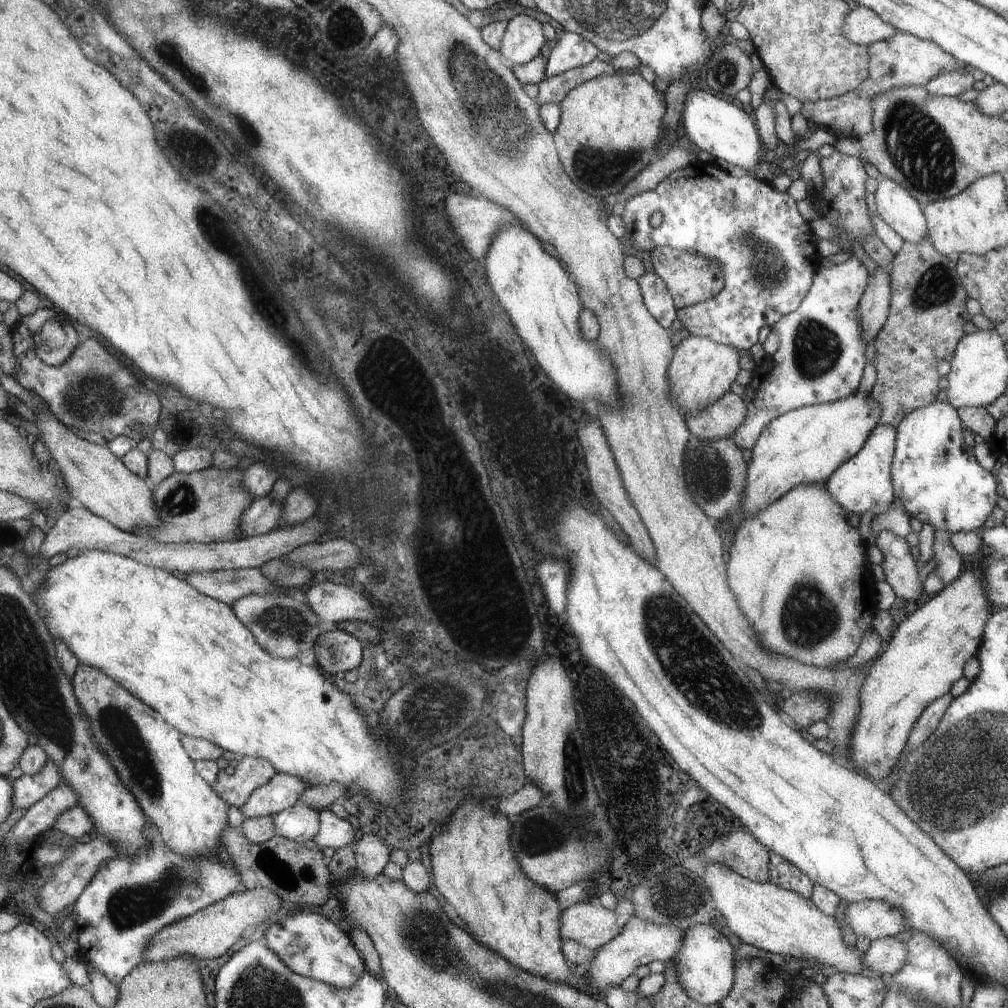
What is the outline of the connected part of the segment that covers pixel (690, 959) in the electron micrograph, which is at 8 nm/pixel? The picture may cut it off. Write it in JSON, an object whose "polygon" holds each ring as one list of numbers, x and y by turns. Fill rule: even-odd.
{"polygon":[[693,925,692,927,689,927,684,934,684,937,682,938,682,943,676,948,676,954,675,957,672,957,669,960,675,959,676,965,674,968,678,971,679,978,681,978,681,986,685,988,685,992,687,995,690,996,691,999,693,999,695,1002,698,1002,702,1005,710,1005,716,1002,719,1002,728,992,731,990,732,984,733,984,733,973,734,973,734,960,733,960,733,949,731,949,731,945,729,945,729,942,727,941,727,937,722,935,719,931,716,931,715,928,711,925]]}

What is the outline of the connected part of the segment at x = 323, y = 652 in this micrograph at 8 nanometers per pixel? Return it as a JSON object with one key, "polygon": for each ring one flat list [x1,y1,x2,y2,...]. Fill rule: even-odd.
{"polygon":[[338,629,324,632,314,646,316,664,332,675,358,667,362,661,361,654,361,642]]}

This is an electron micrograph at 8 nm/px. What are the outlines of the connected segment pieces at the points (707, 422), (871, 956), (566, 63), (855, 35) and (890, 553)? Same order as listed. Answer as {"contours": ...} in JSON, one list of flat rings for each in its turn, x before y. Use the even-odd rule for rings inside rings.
{"contours":[[[729,390,700,413,687,415,685,421,690,434,702,441,712,441,731,438,745,417,746,403]],[[879,937,870,942,863,954,862,963,867,972,884,979,905,964,907,949,906,944,895,937]],[[565,31,561,38,552,44,543,79,587,64,595,59,597,52,595,46,580,35]],[[856,5,846,14,842,24,842,34,855,45,868,45,887,40,899,32,890,23,886,23,874,10,863,5]],[[885,529,875,535,874,544,883,554,880,567,884,572,884,580,892,586,897,598,901,598,911,607,917,606,922,583,917,578,919,569,911,558,904,537]]]}

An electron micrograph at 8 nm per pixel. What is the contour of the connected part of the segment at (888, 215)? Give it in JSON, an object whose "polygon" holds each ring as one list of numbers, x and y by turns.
{"polygon":[[879,176,874,191,878,216,903,241,918,243,927,237,927,225,919,203,890,178]]}

